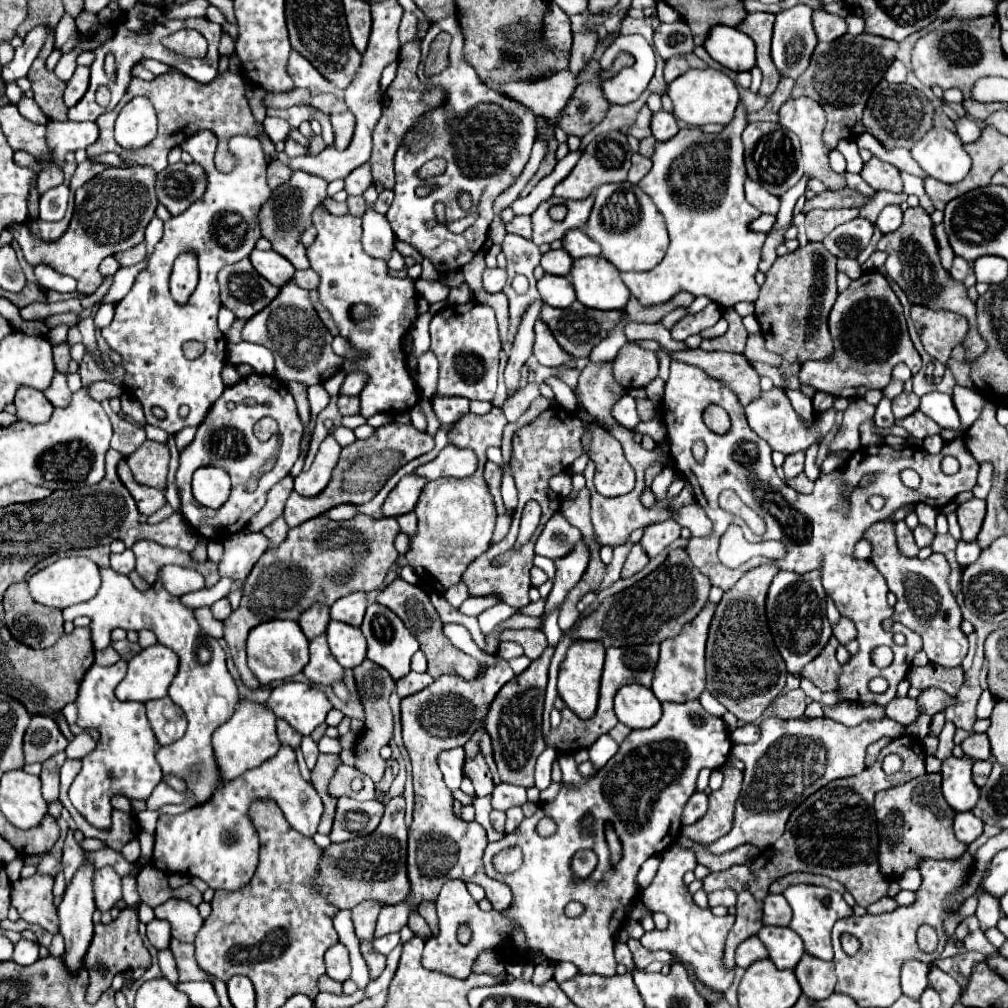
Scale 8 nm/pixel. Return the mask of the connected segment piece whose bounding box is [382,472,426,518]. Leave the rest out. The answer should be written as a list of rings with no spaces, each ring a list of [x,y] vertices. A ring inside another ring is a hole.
[[[408,474],[404,476],[396,488],[388,494],[386,502],[382,504],[382,516],[402,516],[402,514],[408,514],[414,510],[416,502],[418,502],[418,496],[422,492],[422,488],[426,486],[426,480],[418,474]]]

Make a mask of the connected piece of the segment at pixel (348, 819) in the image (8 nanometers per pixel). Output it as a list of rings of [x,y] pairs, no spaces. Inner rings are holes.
[[[338,798],[336,818],[330,832],[332,842],[346,842],[358,836],[366,836],[376,830],[384,814],[384,804],[378,800],[358,802],[352,798]]]

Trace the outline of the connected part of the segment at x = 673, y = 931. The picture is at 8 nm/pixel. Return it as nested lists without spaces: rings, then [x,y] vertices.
[[[672,844],[664,854],[662,854],[662,862],[660,868],[652,880],[652,884],[644,890],[644,904],[652,910],[652,912],[664,912],[670,920],[666,930],[652,930],[646,932],[640,942],[644,948],[648,950],[668,950],[668,952],[676,952],[684,962],[688,962],[694,970],[694,974],[698,976],[698,980],[702,980],[706,986],[726,992],[732,986],[734,980],[734,970],[726,970],[722,966],[722,956],[724,956],[724,942],[726,936],[734,924],[734,916],[714,916],[710,910],[698,908],[692,900],[692,894],[688,892],[688,886],[684,884],[684,874],[688,870],[696,868],[696,858],[694,852],[684,850],[676,844]]]

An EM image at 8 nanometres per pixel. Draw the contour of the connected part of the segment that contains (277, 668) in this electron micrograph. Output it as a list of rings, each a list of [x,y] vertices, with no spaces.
[[[270,620],[262,622],[248,634],[248,668],[258,678],[258,682],[270,684],[270,682],[282,682],[286,678],[292,678],[294,674],[302,672],[302,668],[308,664],[308,638],[300,630],[300,626],[294,620]]]

